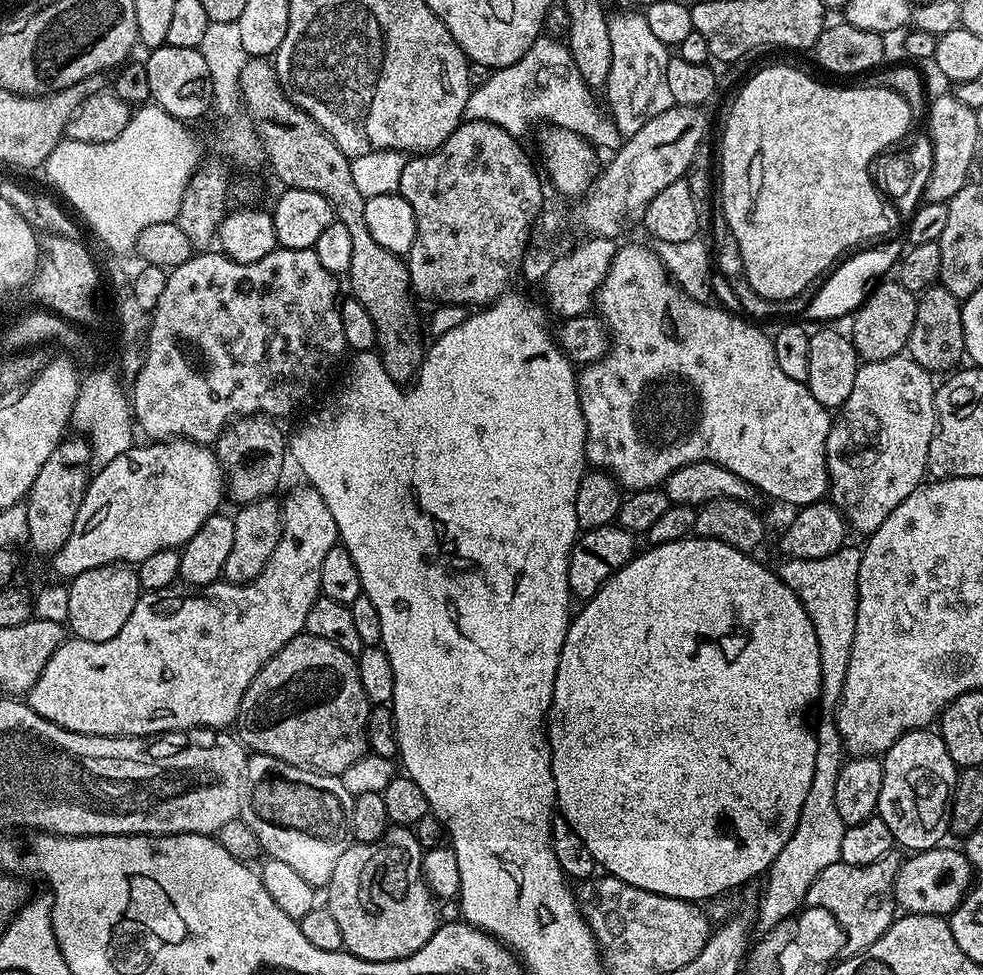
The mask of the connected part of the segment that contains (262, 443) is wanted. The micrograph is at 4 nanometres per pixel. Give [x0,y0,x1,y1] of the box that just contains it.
[214,416,286,506]

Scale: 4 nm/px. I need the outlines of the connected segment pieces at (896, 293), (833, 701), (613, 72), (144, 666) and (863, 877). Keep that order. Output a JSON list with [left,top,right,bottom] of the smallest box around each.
[[850,280,917,362],[790,558,856,710],[606,11,666,138],[26,487,338,738],[804,854,901,953]]

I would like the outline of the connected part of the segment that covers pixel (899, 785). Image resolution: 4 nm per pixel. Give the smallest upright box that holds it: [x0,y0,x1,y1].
[877,730,958,853]

